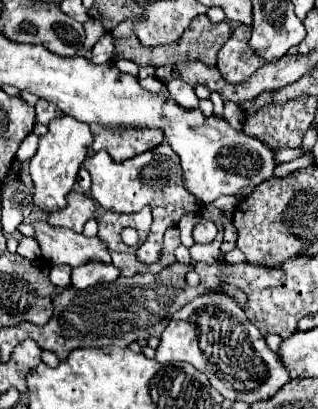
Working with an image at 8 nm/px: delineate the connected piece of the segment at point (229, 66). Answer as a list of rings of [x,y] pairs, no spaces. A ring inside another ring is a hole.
[[[236,26],[232,30],[232,36],[218,52],[218,70],[222,78],[230,84],[240,84],[246,78],[250,78],[262,64],[266,64],[260,56],[256,56],[248,48],[250,38],[250,26]]]

